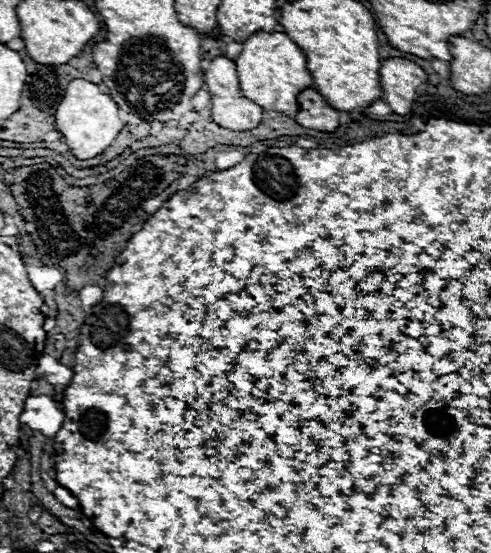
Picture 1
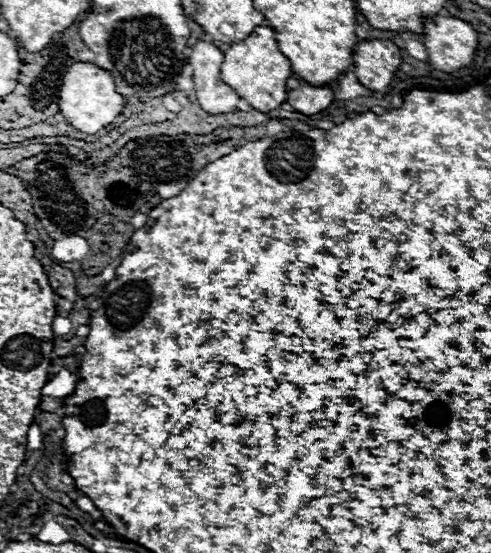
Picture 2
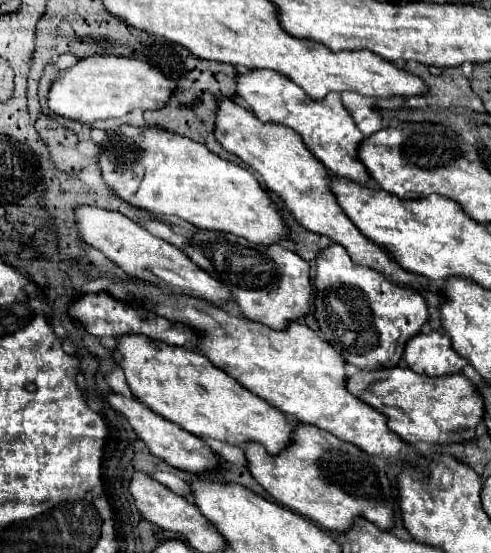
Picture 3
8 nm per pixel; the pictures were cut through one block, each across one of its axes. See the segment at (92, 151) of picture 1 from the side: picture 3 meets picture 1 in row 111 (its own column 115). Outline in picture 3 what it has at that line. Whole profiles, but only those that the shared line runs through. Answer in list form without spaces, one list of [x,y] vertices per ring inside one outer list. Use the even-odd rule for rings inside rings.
[[[90,56],[78,60],[72,68],[64,70],[50,86],[48,92],[48,108],[56,116],[66,120],[76,120],[82,124],[92,124],[94,120],[106,118],[122,118],[124,114],[140,108],[140,110],[156,110],[162,108],[174,90],[174,80],[168,80],[162,72],[152,68],[150,64],[138,58],[118,58],[118,56]]]

